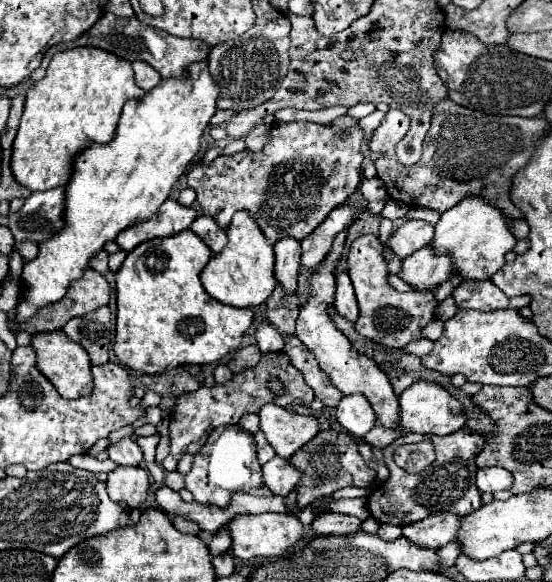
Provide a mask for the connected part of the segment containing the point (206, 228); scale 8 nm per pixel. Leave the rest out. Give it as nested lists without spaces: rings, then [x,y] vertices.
[[[199,214],[197,216],[197,220],[191,224],[191,228],[189,228],[193,234],[197,234],[207,246],[209,246],[209,250],[211,250],[211,254],[215,256],[217,252],[221,252],[221,248],[225,246],[225,240],[227,240],[227,236],[225,236],[225,232],[213,222],[213,218],[209,218],[207,214]]]

